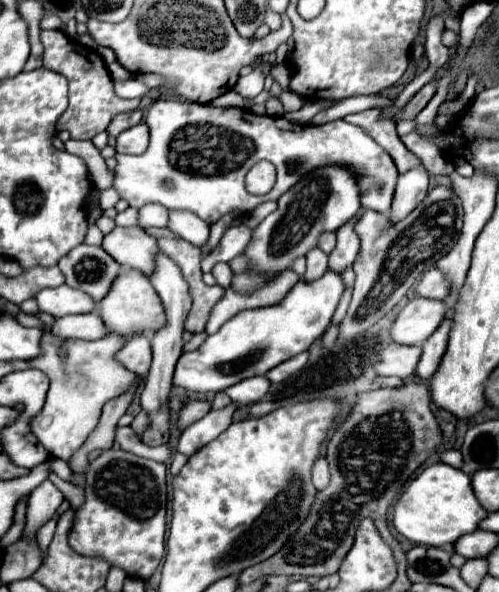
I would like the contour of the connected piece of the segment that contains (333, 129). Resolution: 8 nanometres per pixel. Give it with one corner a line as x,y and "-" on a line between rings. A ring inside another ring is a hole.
159,98
147,112
147,126
151,130
151,142
149,148
143,152
143,156
127,156
127,154
115,154
117,166
115,166
115,178
113,188
117,190
119,198
127,200
131,208
141,208
149,202
161,204
167,210
189,210
197,214
201,220
215,224
223,214
229,214
233,210
239,210
241,214
249,214
265,200
277,200
281,194
285,194
289,188
293,188
303,172
311,172
321,166
343,166
349,172
355,174
359,194
361,194
361,206
387,214
389,202
395,194
395,182
397,182
397,168
391,156
369,136
361,126
349,124
345,120
327,122
321,126
311,124
291,124
283,116
271,118
271,116
255,116
249,110
241,108
215,108
215,106
203,106
187,100
175,100
175,98
-
269,160
277,168
277,182
273,190
265,196
253,196
245,190
245,174
249,168
259,162

